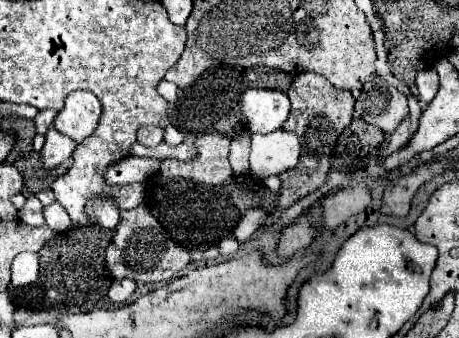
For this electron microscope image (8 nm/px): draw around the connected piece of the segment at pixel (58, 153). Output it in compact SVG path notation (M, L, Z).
M49 129L47 135L45 135L45 147L41 151L41 157L43 157L43 165L45 169L53 169L57 167L59 163L63 163L65 159L71 157L73 149L75 149L75 141L63 133L59 133L57 129Z

